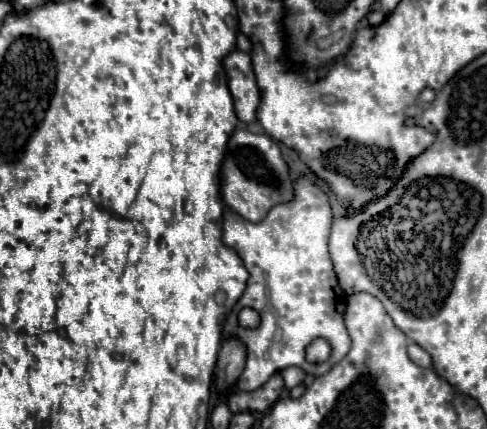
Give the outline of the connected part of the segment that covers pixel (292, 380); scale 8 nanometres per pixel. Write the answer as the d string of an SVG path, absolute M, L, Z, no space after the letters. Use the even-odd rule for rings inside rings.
M297 366L285 368L281 374L283 374L283 378L285 378L285 388L293 388L293 386L297 386L297 384L301 384L303 378L305 378L305 372L303 372L301 368L297 368Z

